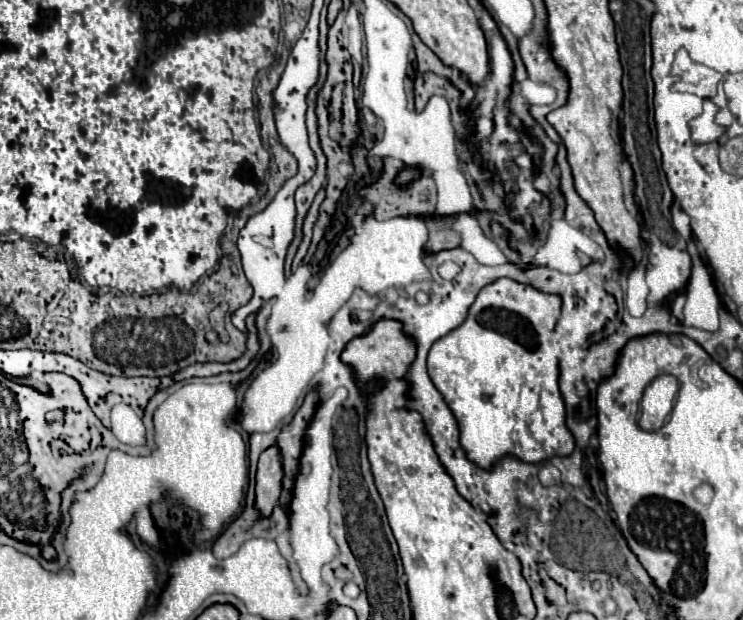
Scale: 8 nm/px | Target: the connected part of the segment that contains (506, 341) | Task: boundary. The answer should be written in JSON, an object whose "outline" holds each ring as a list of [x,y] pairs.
{"outline":[[[498,279],[486,285],[470,307],[466,321],[438,339],[428,353],[428,373],[454,413],[460,429],[460,443],[470,461],[490,469],[500,457],[516,455],[522,461],[538,463],[556,455],[570,455],[574,437],[566,427],[566,407],[560,393],[560,359],[552,347],[552,333],[560,315],[560,299],[540,293],[512,279]]]}

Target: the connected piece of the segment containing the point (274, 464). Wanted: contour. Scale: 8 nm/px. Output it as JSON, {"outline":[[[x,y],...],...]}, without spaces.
{"outline":[[[270,447],[262,453],[258,461],[256,473],[256,509],[264,515],[270,515],[276,501],[280,499],[280,479],[282,479],[282,463],[278,447]]]}

